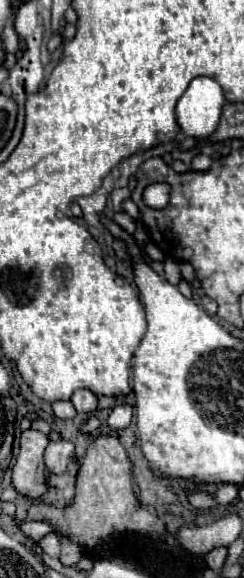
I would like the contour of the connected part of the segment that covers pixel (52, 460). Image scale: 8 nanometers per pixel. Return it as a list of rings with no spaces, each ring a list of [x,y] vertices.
[[[65,439],[51,441],[49,447],[45,449],[45,465],[55,475],[65,473],[67,463],[71,461],[73,455],[75,455],[75,445],[71,441],[65,441]]]

